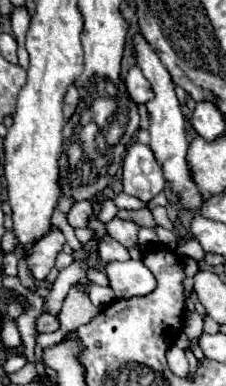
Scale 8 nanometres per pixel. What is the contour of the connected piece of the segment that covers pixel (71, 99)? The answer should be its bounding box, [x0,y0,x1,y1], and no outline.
[64,85,78,119]

